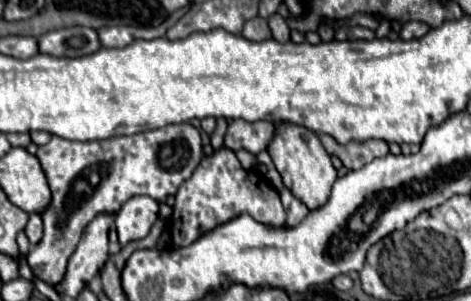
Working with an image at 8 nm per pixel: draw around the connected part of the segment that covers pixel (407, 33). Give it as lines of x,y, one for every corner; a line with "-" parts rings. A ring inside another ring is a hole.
409,21
403,25
399,37
401,39
413,39
413,37
423,37
425,33
429,31
429,27
425,23
419,23
419,21

